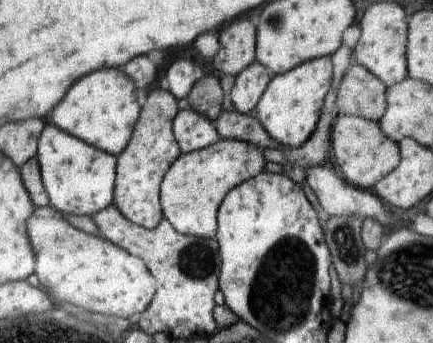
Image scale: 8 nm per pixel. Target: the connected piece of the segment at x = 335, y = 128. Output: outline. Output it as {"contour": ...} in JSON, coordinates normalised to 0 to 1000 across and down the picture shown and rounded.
{"contour":[[[778,338],[778,347],[774,347],[767,364],[764,423],[769,423],[769,446],[774,446],[774,461],[767,472],[776,472],[783,481],[788,499],[794,504],[797,525],[822,548],[852,551],[852,545],[861,545],[866,534],[885,522],[891,510],[898,510],[926,475],[919,417],[898,405],[880,382],[873,356],[843,347],[841,341]]]}

